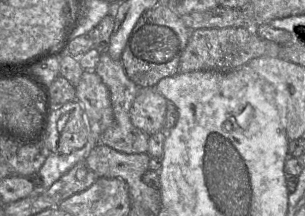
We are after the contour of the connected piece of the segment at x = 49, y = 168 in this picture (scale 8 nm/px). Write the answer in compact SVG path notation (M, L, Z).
M88 142L85 147L67 155L49 153L38 172L41 178L41 185L36 187L36 191L46 191L74 165L80 161L85 161L91 148Z

